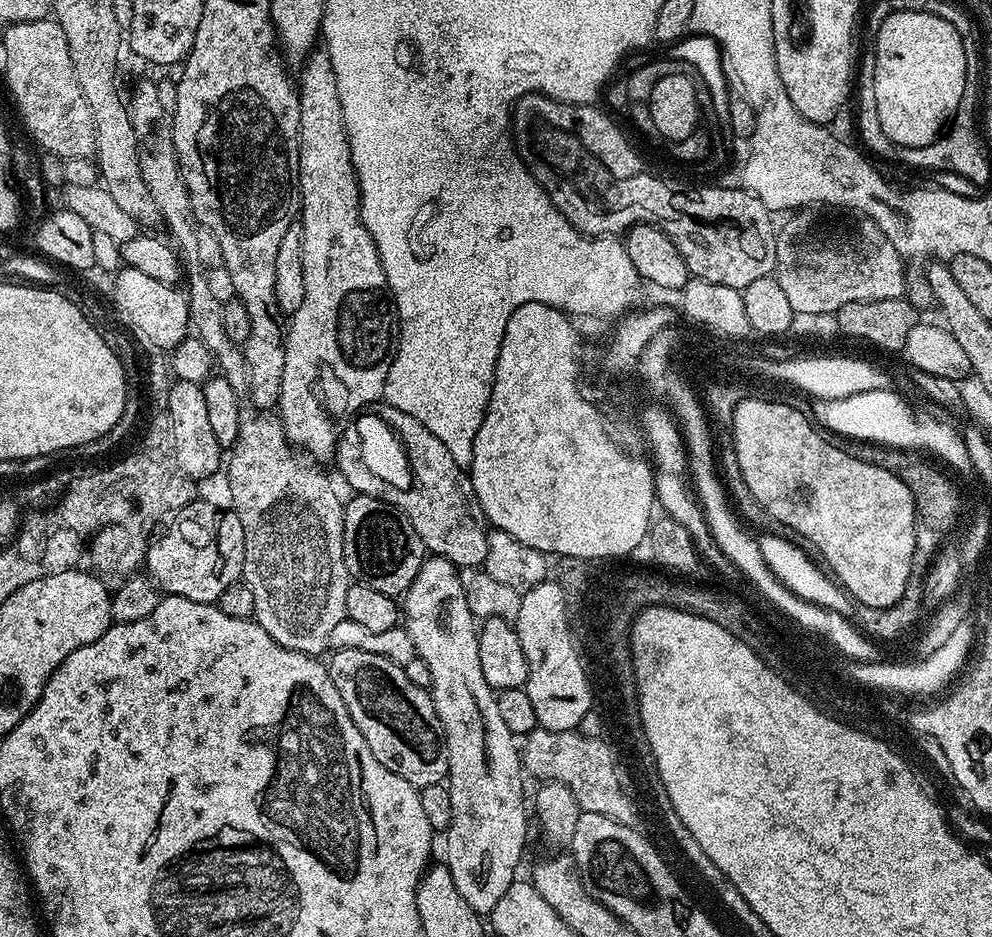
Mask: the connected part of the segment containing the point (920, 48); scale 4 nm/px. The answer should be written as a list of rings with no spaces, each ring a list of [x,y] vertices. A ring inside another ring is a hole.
[[[906,10],[889,11],[885,20],[879,21],[876,32],[876,57],[872,60],[872,84],[878,122],[884,131],[884,139],[896,148],[925,148],[938,139],[949,127],[962,102],[963,92],[970,88],[967,78],[966,51],[963,39],[946,18],[938,18],[929,12]]]

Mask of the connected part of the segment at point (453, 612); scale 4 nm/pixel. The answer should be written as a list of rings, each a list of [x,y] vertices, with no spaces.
[[[429,555],[425,559],[422,567],[418,570],[414,582],[402,597],[402,616],[402,626],[408,631],[410,639],[414,642],[418,659],[426,662],[426,670],[430,670],[430,682],[432,683],[430,695],[434,702],[434,710],[442,722],[444,741],[446,742],[446,754],[448,755],[446,783],[450,790],[450,806],[452,807],[452,821],[446,833],[446,839],[448,839],[448,857],[446,857],[446,863],[450,874],[454,878],[454,886],[458,886],[458,894],[462,898],[466,898],[466,902],[470,902],[470,906],[475,912],[488,914],[491,913],[494,906],[498,906],[498,898],[502,898],[502,894],[506,894],[506,890],[510,890],[510,886],[517,879],[516,867],[519,866],[520,859],[524,856],[524,839],[528,836],[528,820],[530,824],[530,816],[529,813],[528,816],[524,813],[525,777],[522,775],[522,761],[518,740],[510,730],[506,730],[506,722],[502,722],[502,714],[498,714],[496,692],[489,686],[485,676],[482,674],[482,662],[478,658],[478,638],[480,637],[478,620],[477,617],[473,616],[470,606],[466,602],[466,594],[460,581],[460,569],[446,558]]]

